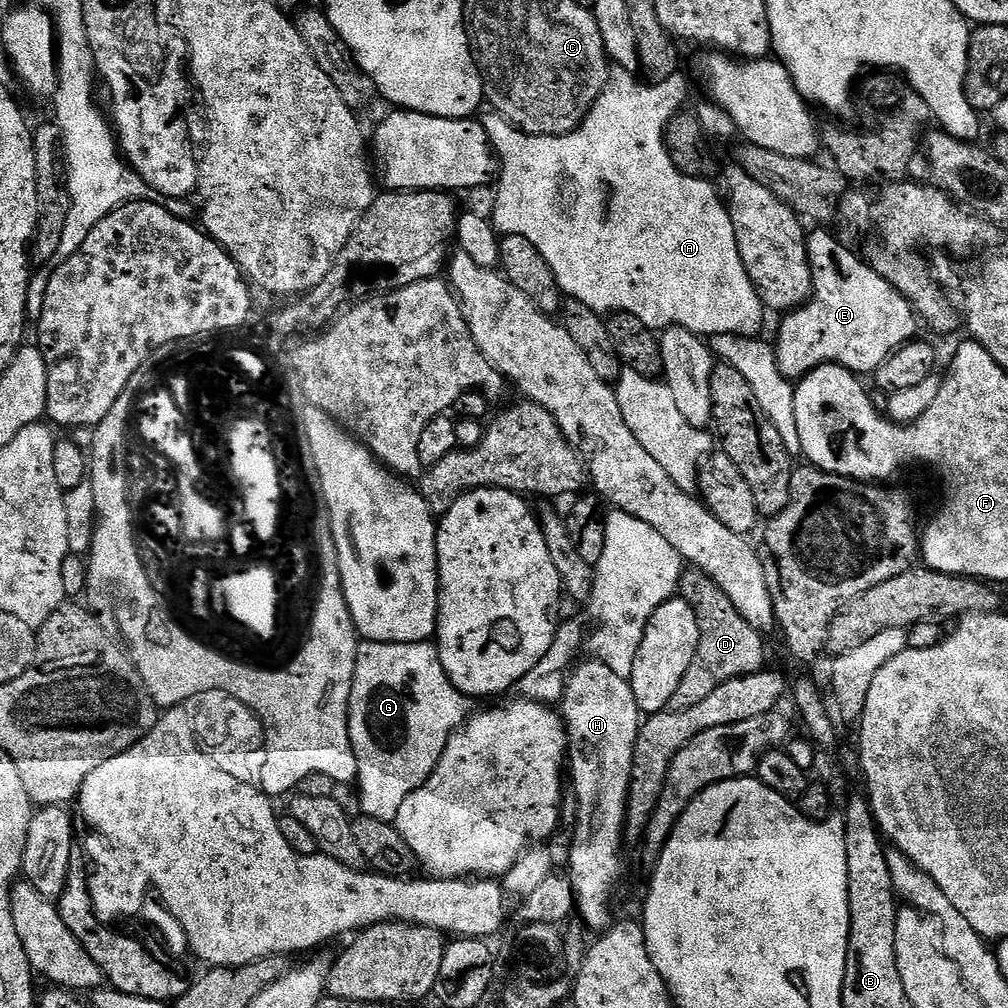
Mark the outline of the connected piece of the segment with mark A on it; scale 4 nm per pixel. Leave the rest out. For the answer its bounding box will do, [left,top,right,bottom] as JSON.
[482,67,766,338]

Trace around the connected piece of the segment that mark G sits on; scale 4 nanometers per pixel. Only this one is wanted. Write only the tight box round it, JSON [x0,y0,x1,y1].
[348,640,469,824]

